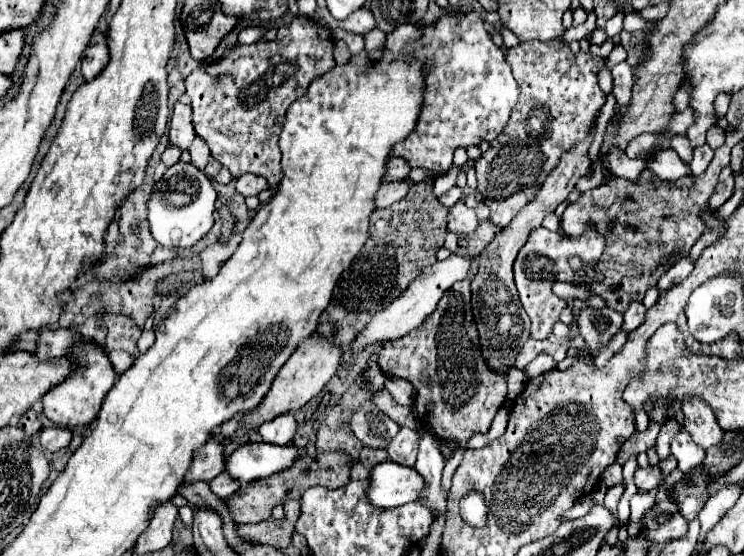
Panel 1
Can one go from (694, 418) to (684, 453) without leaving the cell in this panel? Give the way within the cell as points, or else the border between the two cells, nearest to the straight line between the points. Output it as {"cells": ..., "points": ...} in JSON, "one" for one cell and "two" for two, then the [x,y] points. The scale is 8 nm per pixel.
{"cells":"two","points":[[682,428],[685,428],[685,431],[689,432],[690,438],[693,438],[693,441],[697,443],[699,447],[702,447],[702,450],[706,450]]}

